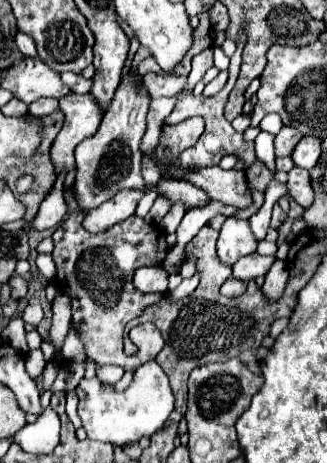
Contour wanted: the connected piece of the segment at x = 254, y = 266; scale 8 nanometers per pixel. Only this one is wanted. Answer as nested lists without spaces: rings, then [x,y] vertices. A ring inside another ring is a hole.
[[[248,254],[248,256],[240,258],[240,260],[232,266],[232,276],[238,278],[238,280],[244,280],[244,282],[254,280],[254,278],[258,278],[258,276],[264,276],[264,274],[270,270],[270,266],[272,266],[274,260],[276,260],[274,256]]]

